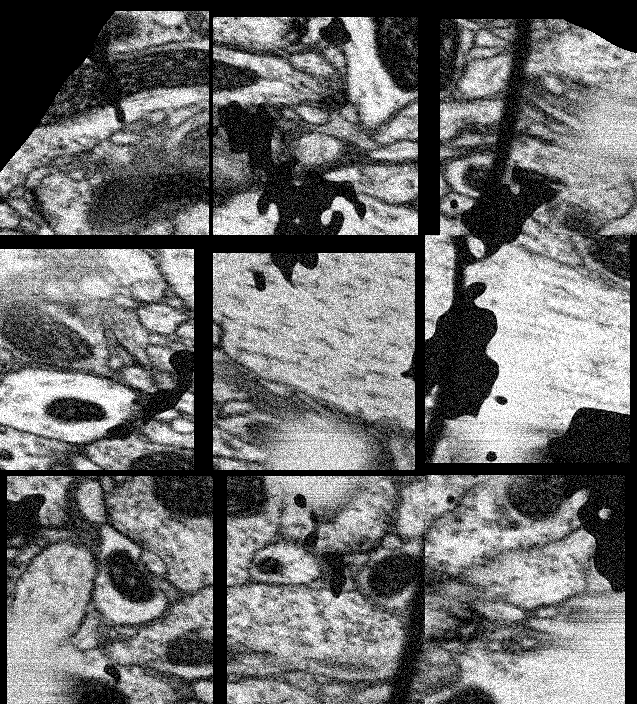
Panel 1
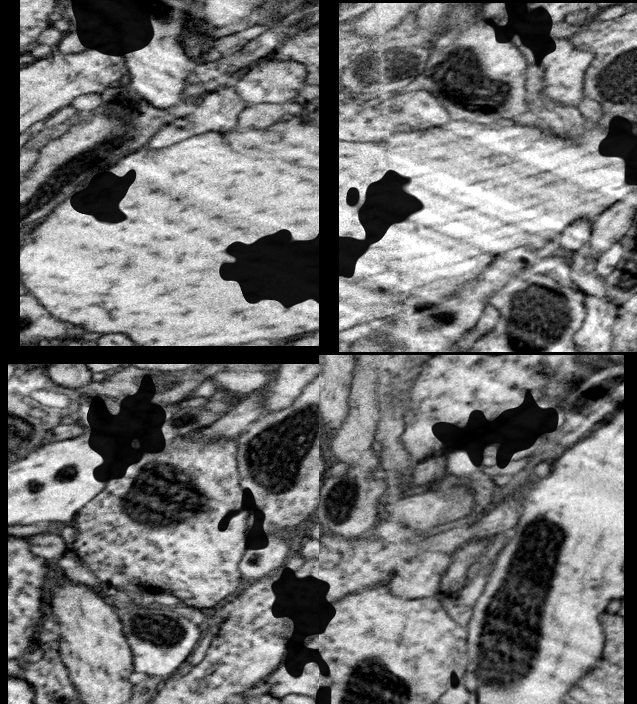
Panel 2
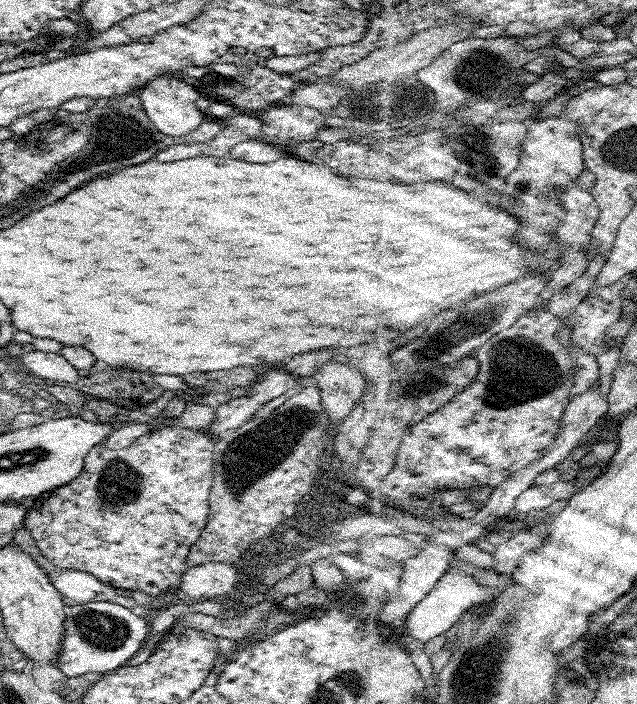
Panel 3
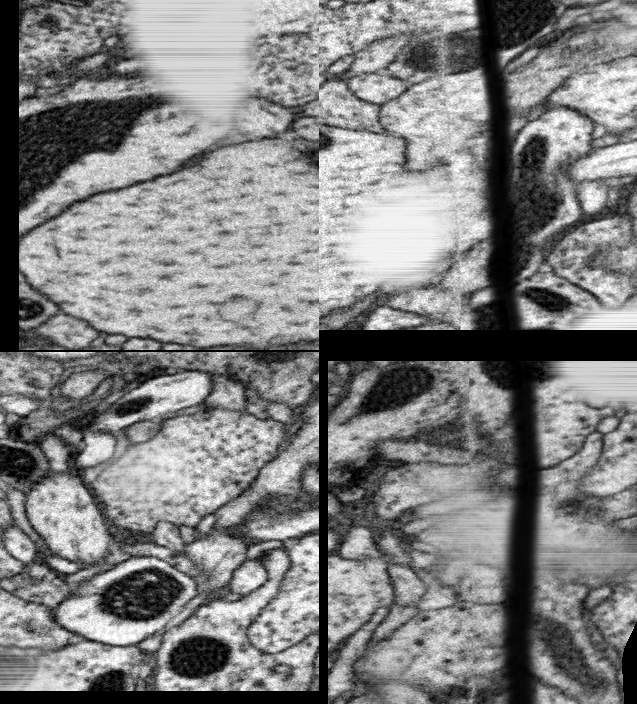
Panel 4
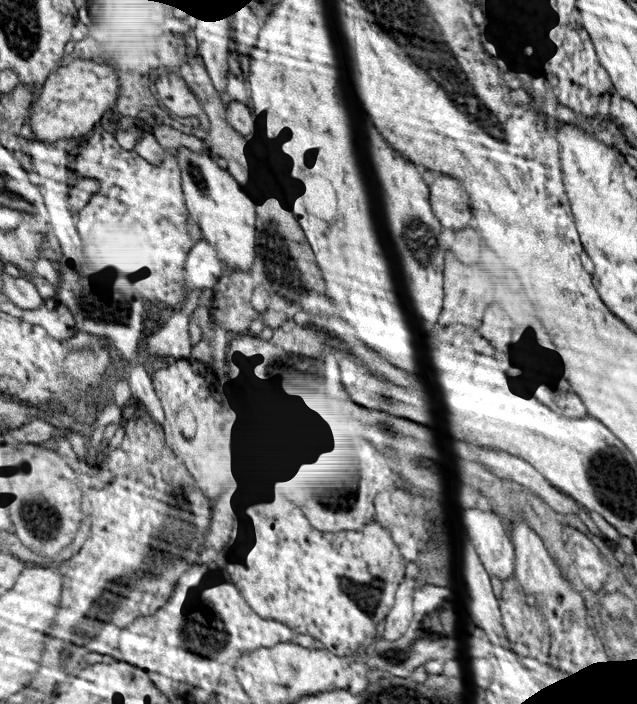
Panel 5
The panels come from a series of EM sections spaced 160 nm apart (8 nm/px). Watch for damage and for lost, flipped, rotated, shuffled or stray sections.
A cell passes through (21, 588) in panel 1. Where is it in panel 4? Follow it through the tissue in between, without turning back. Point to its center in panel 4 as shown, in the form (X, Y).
(63, 511)

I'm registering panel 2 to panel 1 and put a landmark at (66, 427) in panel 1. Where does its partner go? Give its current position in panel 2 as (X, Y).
(47, 505)

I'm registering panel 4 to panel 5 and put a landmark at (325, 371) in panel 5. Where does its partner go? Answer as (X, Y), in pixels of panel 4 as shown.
(401, 315)

